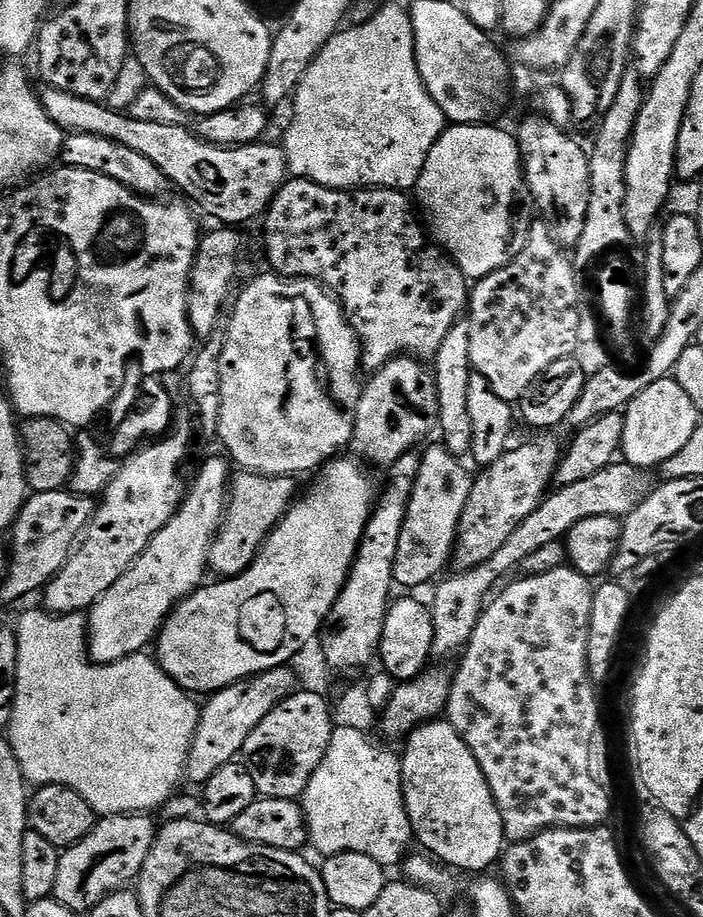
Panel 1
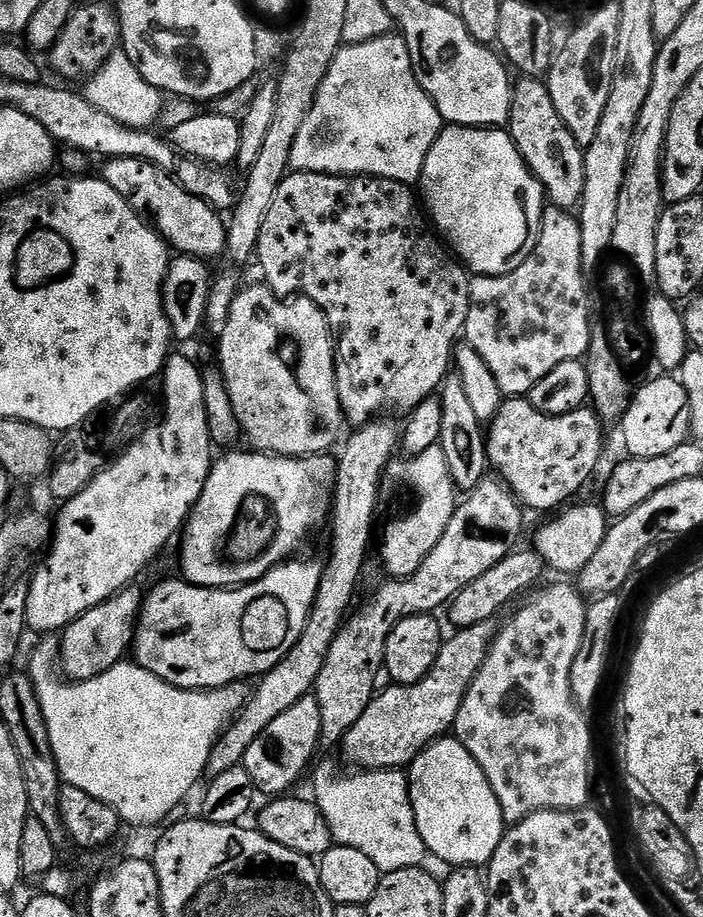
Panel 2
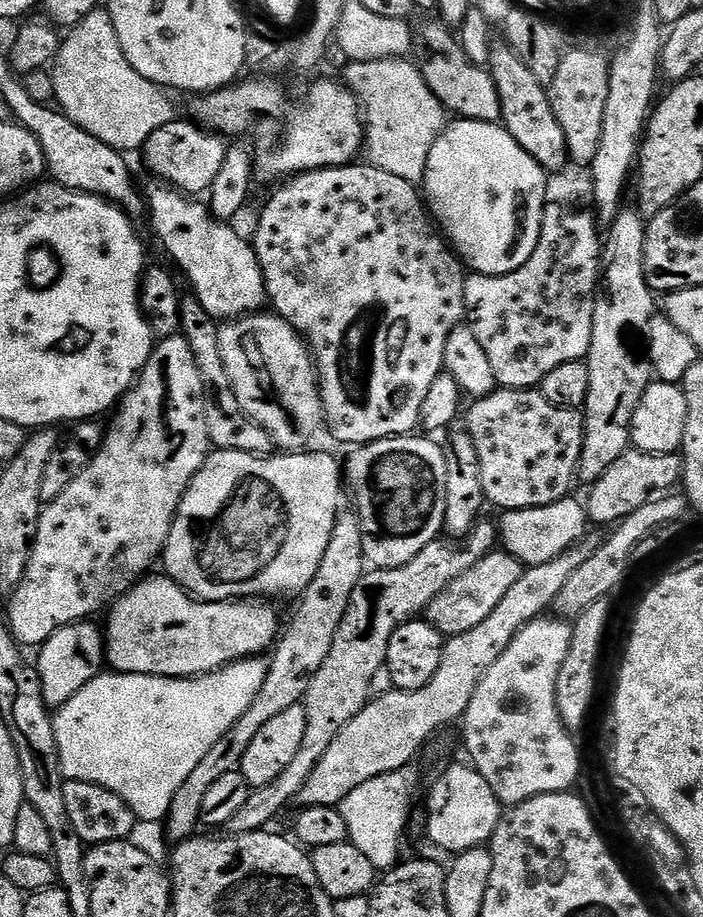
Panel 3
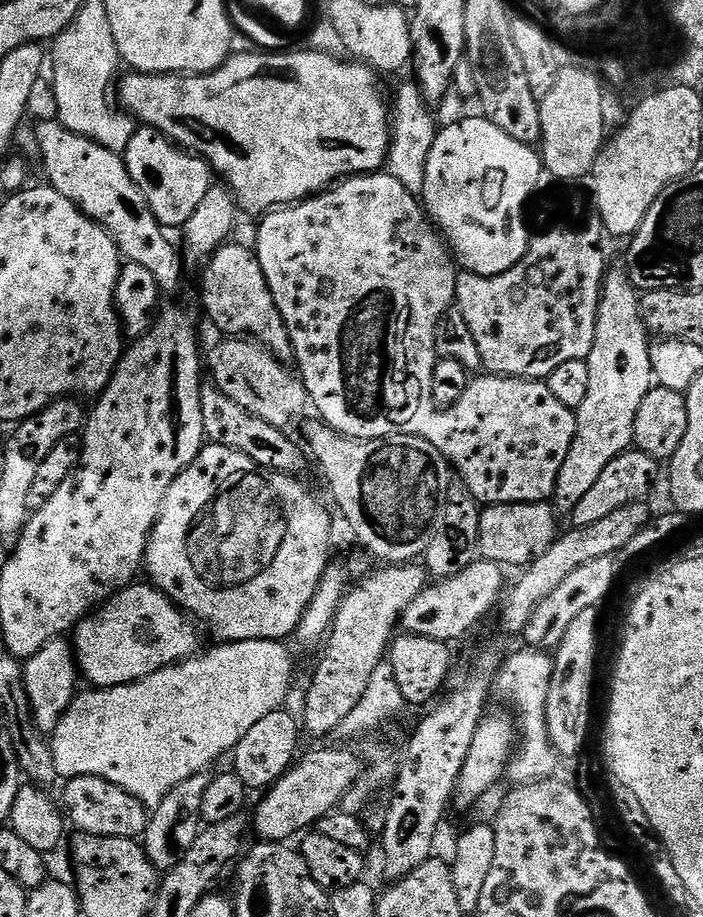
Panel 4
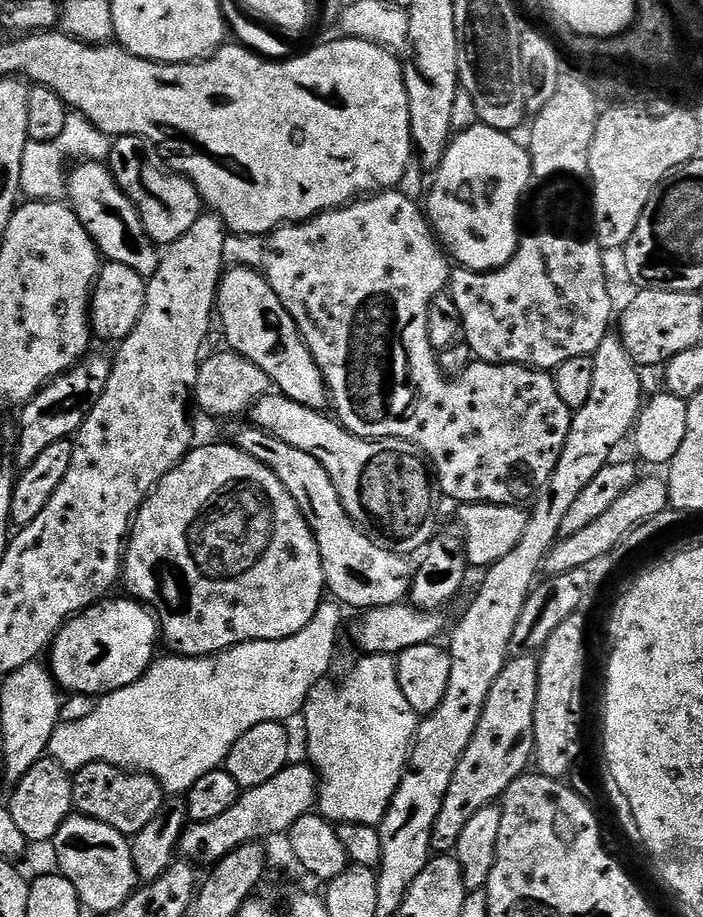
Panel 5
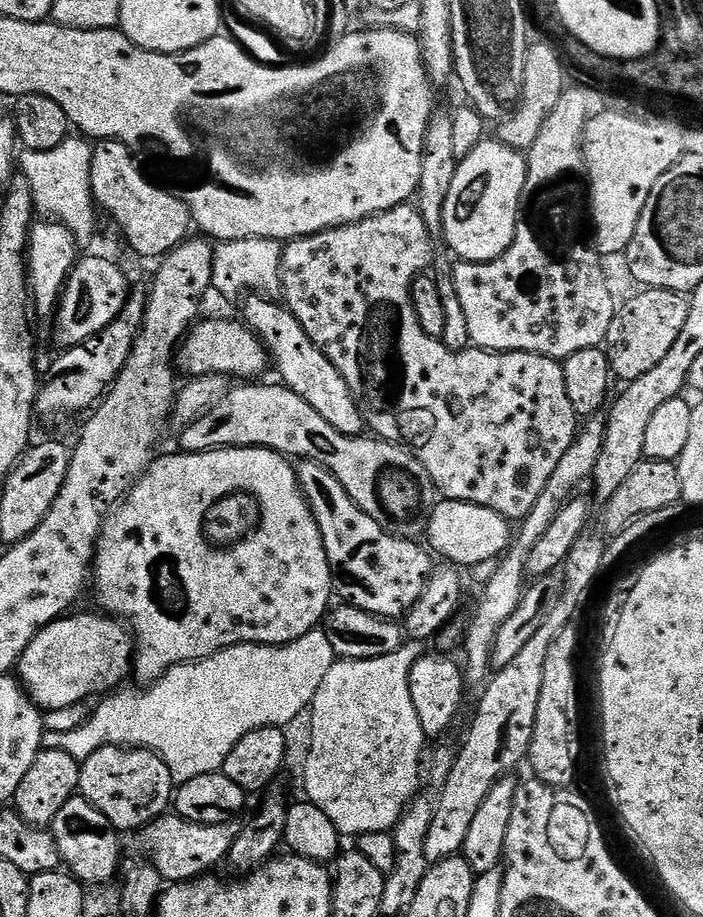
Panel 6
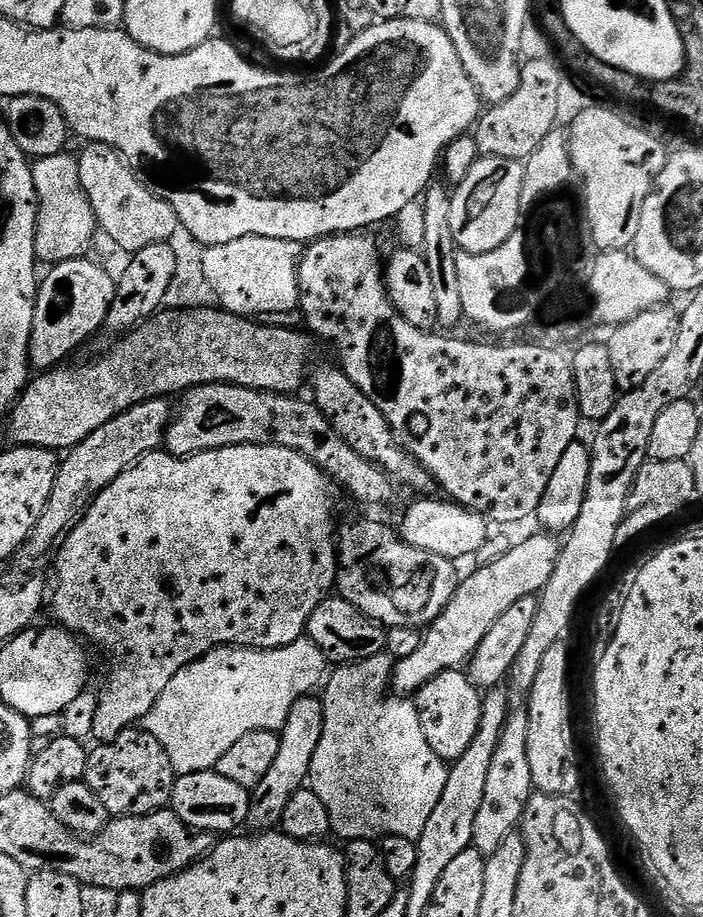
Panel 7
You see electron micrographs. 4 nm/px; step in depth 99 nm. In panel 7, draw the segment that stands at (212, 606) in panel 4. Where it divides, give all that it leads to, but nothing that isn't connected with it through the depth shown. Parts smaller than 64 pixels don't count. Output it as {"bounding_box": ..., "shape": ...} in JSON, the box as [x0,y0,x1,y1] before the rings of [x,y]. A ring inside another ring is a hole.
{"bounding_box":[50,444,338,744],"shape":[[[239,444],[233,448],[219,448],[213,452],[200,452],[197,456],[172,456],[167,450],[157,450],[146,454],[133,468],[128,468],[118,478],[114,478],[114,482],[110,482],[110,486],[106,486],[106,490],[102,490],[95,496],[92,503],[89,504],[87,512],[72,525],[70,531],[63,537],[62,543],[59,545],[56,556],[56,589],[50,592],[50,608],[52,604],[52,616],[59,627],[72,633],[77,638],[83,638],[89,645],[100,648],[100,652],[105,656],[104,664],[108,669],[104,672],[104,685],[100,688],[100,701],[96,704],[96,713],[92,716],[92,736],[96,744],[109,744],[114,742],[114,738],[118,738],[118,734],[122,734],[127,728],[139,725],[150,714],[150,710],[154,710],[154,706],[158,702],[158,698],[162,698],[162,690],[166,690],[166,686],[170,686],[170,678],[174,678],[174,674],[178,674],[178,670],[182,670],[186,665],[200,660],[207,652],[211,652],[214,648],[223,648],[225,646],[235,646],[237,648],[285,648],[290,646],[295,640],[301,639],[307,633],[308,623],[310,622],[310,614],[314,614],[314,610],[322,603],[323,600],[329,599],[330,593],[333,591],[336,582],[336,570],[338,567],[338,527],[336,528],[336,492],[337,485],[331,476],[317,466],[313,460],[306,458],[301,452],[295,452],[292,448],[283,448],[277,444]]]}

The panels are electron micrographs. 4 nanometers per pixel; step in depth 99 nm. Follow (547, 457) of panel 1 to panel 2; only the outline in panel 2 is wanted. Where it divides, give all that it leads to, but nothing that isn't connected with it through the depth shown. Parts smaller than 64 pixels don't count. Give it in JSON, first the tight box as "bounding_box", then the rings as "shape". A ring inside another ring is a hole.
{"bounding_box":[314,478,526,749],"shape":[[[486,478],[474,491],[467,493],[466,498],[457,503],[454,518],[450,518],[450,526],[446,526],[446,534],[442,534],[442,538],[438,538],[438,546],[426,556],[422,566],[408,577],[386,581],[388,583],[382,585],[362,608],[357,607],[345,619],[343,628],[334,638],[334,642],[326,654],[326,662],[322,662],[322,670],[318,674],[314,689],[318,702],[318,714],[322,716],[321,749],[332,748],[335,744],[337,747],[350,730],[350,726],[354,726],[354,722],[358,722],[358,718],[362,718],[362,710],[366,710],[366,706],[370,706],[372,697],[378,691],[376,675],[381,675],[384,666],[386,642],[397,622],[405,620],[408,616],[429,615],[438,611],[436,609],[440,607],[443,609],[445,606],[451,605],[452,599],[462,590],[466,590],[466,586],[470,586],[470,582],[482,578],[482,574],[486,574],[486,570],[494,570],[494,566],[498,566],[498,562],[502,562],[502,558],[509,556],[521,543],[520,531],[524,528],[524,515],[526,515],[525,509],[503,480]]]}

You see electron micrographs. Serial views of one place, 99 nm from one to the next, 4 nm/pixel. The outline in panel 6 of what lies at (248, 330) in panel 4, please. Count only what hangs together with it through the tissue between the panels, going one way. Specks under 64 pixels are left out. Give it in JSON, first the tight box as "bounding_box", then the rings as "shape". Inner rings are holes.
{"bounding_box":[242,294,366,436],"shape":[[[264,294],[249,295],[243,301],[242,320],[267,348],[274,372],[276,368],[277,374],[281,376],[277,377],[285,388],[294,390],[298,398],[310,402],[310,406],[314,406],[314,410],[318,410],[318,414],[322,414],[322,418],[326,418],[326,422],[330,422],[334,430],[342,430],[342,434],[347,436],[361,435],[366,428],[366,416],[361,405],[352,397],[350,386],[346,386],[346,378],[338,374],[338,366],[330,362],[324,350],[313,344],[292,311],[283,303],[275,304],[272,300],[275,299]]]}

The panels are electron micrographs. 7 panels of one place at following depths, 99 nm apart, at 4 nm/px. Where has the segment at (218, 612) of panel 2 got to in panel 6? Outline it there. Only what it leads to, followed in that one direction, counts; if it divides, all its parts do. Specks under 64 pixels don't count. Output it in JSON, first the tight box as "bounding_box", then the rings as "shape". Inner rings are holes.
{"bounding_box":[18,612,134,712],"shape":[[[84,612],[81,616],[72,616],[73,614],[61,616],[52,624],[47,624],[36,635],[34,642],[26,646],[18,665],[18,679],[37,708],[41,710],[49,708],[52,712],[60,712],[63,708],[72,708],[75,704],[90,699],[91,696],[99,697],[101,694],[111,693],[119,689],[123,685],[120,683],[133,671],[134,637],[131,631],[119,619],[93,612]]]}

